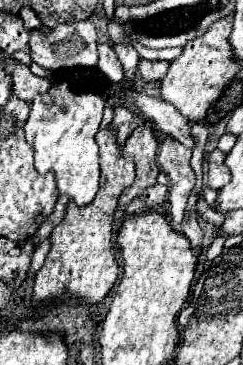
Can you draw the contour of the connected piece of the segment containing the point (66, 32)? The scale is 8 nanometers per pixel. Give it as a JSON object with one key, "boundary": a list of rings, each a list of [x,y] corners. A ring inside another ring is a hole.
{"boundary":[[[89,20],[73,22],[73,24],[57,24],[51,32],[31,32],[29,48],[33,62],[49,70],[75,68],[75,66],[91,68],[97,64],[97,32],[93,22]]]}

